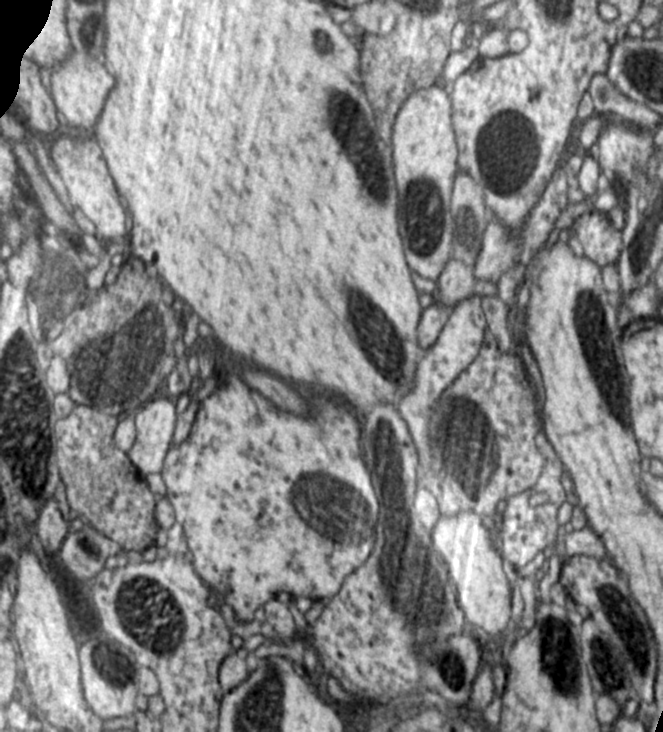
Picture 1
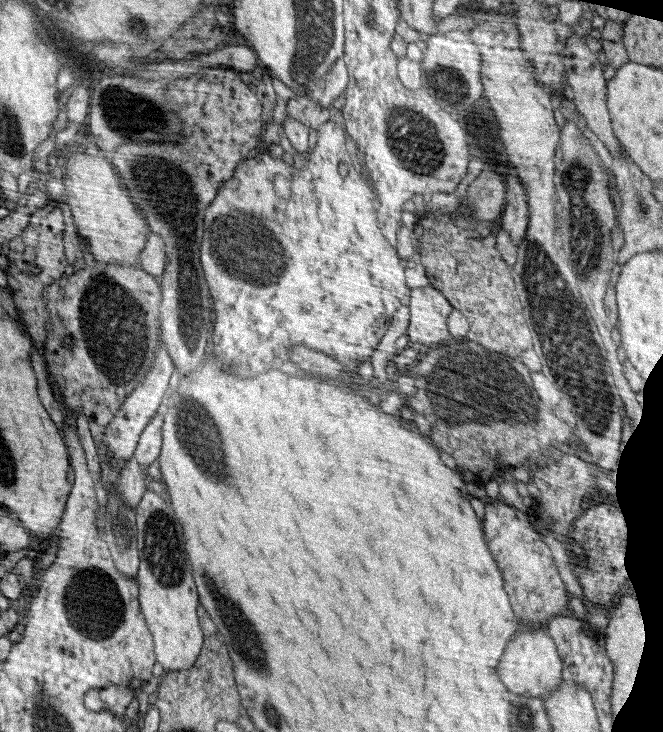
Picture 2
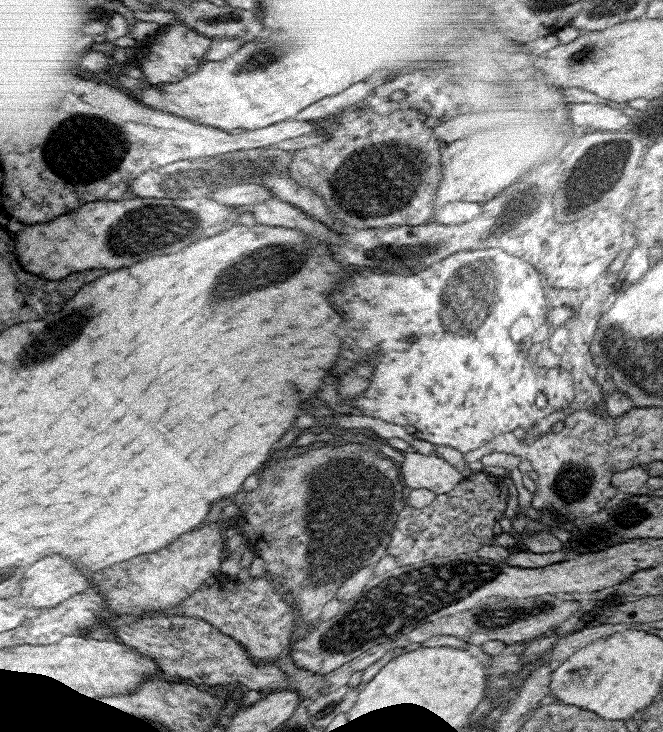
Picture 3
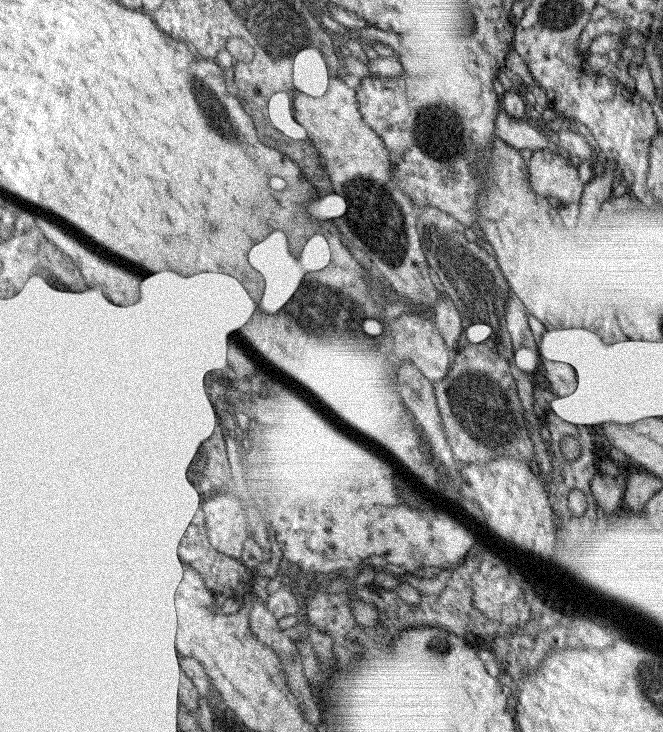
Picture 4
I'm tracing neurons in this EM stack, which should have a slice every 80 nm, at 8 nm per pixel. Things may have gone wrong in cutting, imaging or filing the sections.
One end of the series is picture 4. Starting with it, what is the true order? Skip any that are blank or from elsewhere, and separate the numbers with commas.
4, 3, 2, 1

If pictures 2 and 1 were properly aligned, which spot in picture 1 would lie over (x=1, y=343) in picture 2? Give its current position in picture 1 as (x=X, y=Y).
(x=572, y=430)

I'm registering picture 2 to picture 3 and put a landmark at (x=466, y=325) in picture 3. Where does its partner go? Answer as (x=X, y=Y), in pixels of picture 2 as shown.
(x=274, y=258)

